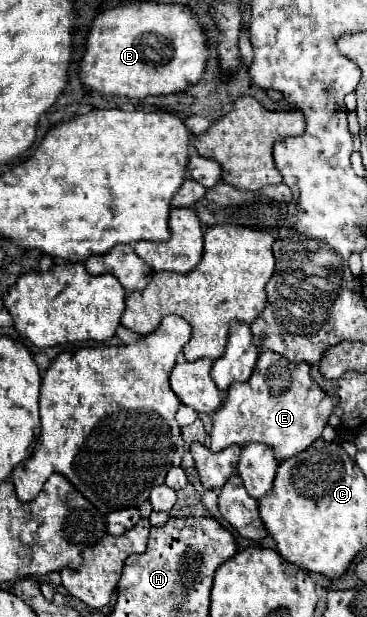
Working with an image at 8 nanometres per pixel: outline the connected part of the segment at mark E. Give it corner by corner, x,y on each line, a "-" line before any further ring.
270,350
262,352
250,380
244,384
232,384
224,404
214,412
210,450
220,452
232,444
246,446
262,442
274,450
274,456
280,462
306,450
322,436
322,430
336,406
336,398
324,394
308,372
310,368
306,362
294,364

